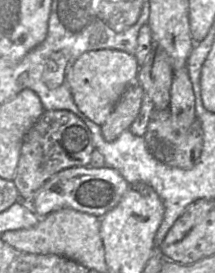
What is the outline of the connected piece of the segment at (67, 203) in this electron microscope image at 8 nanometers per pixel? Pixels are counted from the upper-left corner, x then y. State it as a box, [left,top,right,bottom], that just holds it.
[29,166,129,218]

